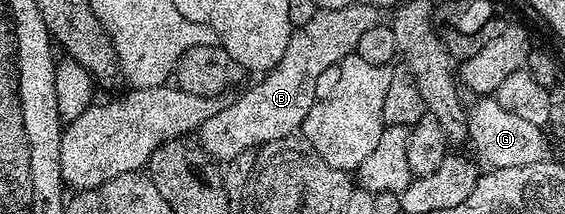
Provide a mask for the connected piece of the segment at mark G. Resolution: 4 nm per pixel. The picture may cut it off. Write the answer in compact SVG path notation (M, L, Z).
M483 96L476 102L479 103L470 107L467 115L467 137L469 146L475 149L474 157L480 163L488 162L486 165L491 168L521 168L525 164L537 164L548 157L549 138L544 127L529 124L529 120L521 120L521 116L513 116L513 112L501 108L494 96Z

